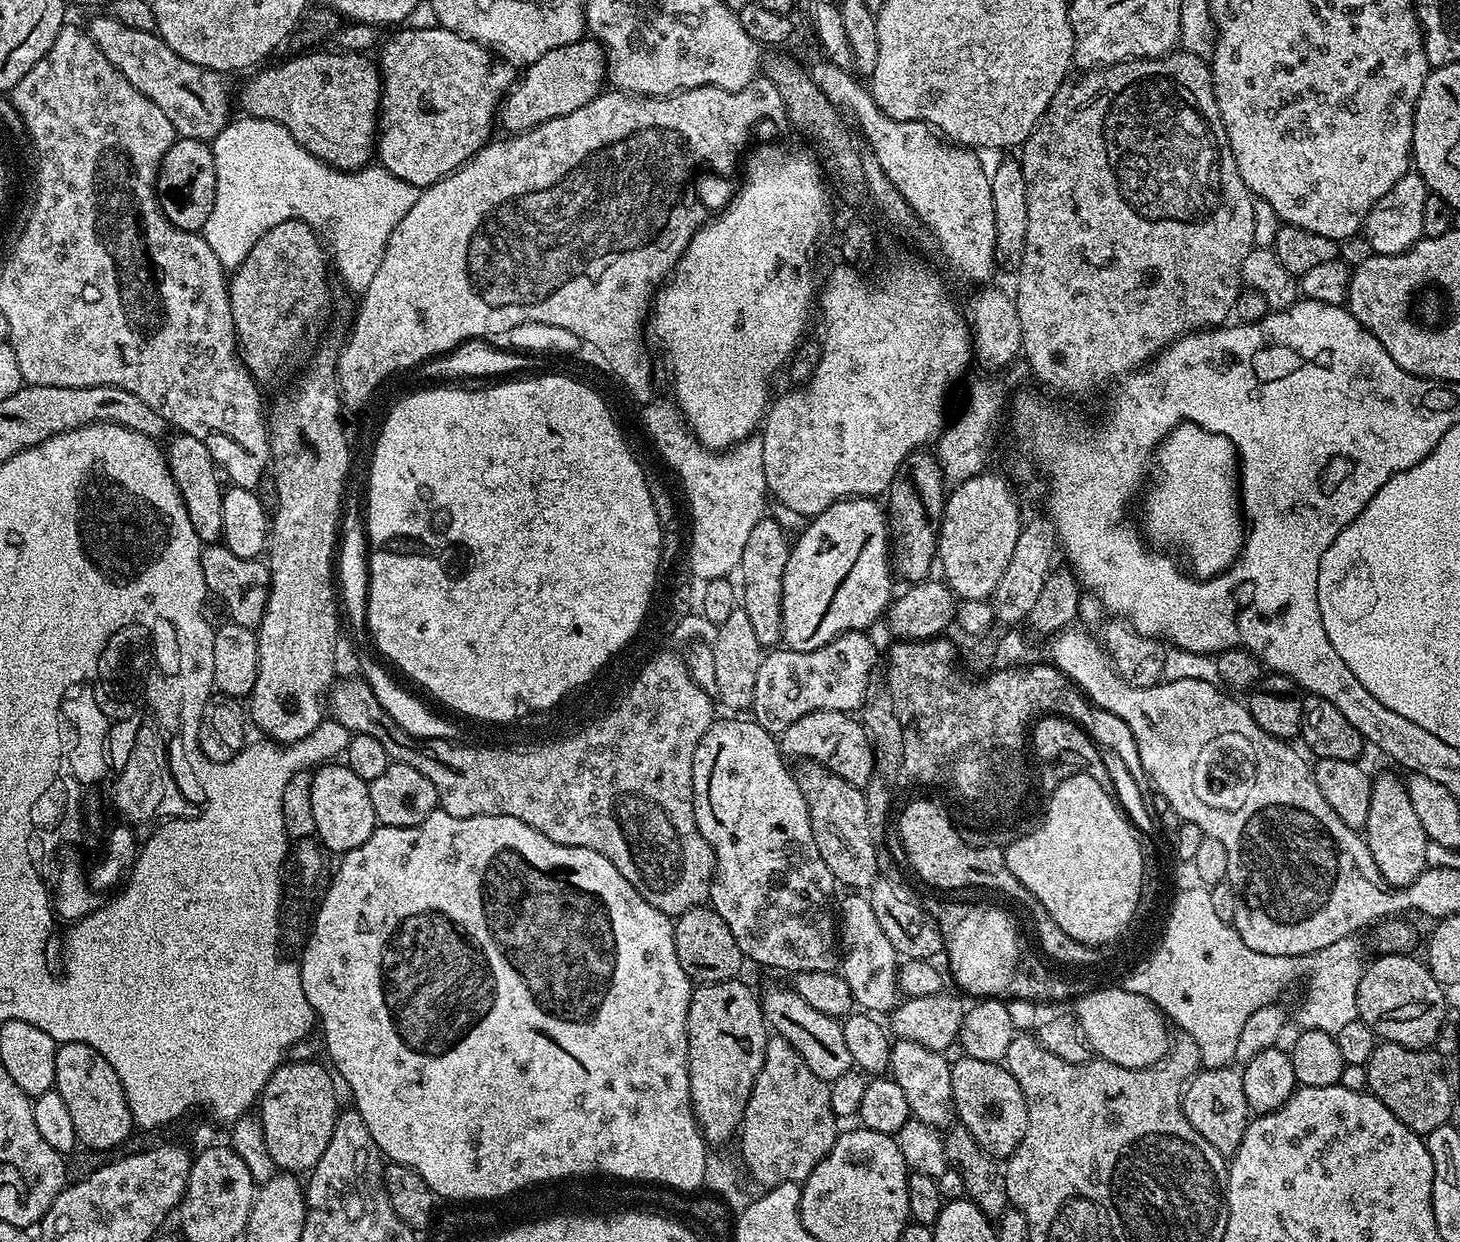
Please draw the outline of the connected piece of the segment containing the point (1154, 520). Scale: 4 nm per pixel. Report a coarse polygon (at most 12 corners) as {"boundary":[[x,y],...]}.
{"boundary":[[1181,422],[1160,441],[1149,541],[1200,578],[1242,547],[1238,453]]}

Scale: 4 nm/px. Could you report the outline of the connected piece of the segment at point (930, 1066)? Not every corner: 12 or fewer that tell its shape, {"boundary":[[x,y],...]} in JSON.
{"boundary":[[897,1039],[890,1076],[911,1119],[957,1123],[945,1053]]}

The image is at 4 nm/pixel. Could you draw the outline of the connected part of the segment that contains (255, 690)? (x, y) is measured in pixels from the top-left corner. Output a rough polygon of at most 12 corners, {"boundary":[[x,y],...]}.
{"boundary":[[333,357],[267,417],[270,590],[250,720],[281,746],[337,679]]}

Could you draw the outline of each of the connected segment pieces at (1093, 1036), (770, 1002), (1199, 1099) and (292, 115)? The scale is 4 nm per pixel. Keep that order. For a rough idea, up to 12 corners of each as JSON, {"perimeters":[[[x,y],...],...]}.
{"perimeters":[[[1101,986],[1074,1005],[1099,1059],[1149,1068],[1169,1021],[1142,994]],[[795,987],[762,996],[769,1029],[818,1078],[853,1071],[843,1023]],[[1204,1068],[1182,1099],[1190,1126],[1226,1158],[1250,1119],[1241,1073]],[[358,52],[259,69],[238,108],[329,168],[373,159],[380,69]]]}

